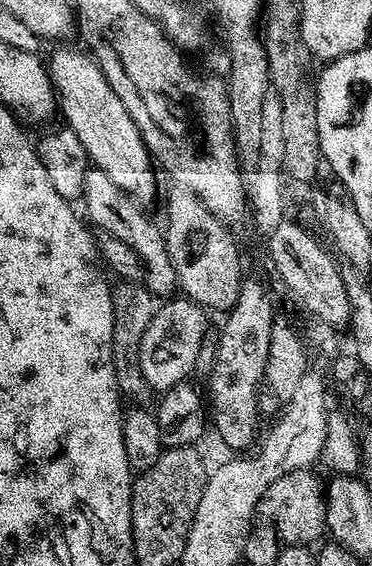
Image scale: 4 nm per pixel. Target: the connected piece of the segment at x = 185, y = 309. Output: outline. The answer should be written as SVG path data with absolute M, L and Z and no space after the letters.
M186 296L172 297L156 309L153 320L149 320L145 336L141 338L139 349L141 374L151 385L152 391L168 390L194 375L197 352L201 351L202 340L209 334L206 316L204 307L198 306Z

